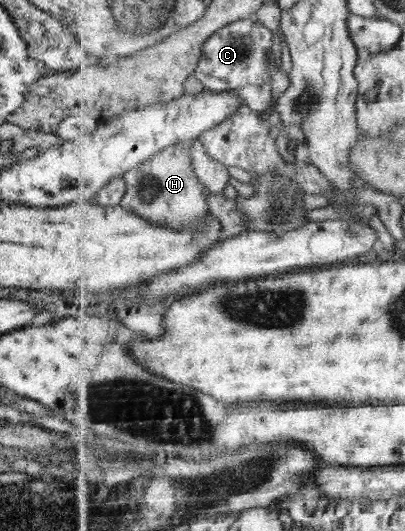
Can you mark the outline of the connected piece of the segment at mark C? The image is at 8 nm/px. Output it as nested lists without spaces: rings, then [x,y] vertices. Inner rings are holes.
[[[240,19],[216,31],[205,42],[195,76],[203,83],[205,90],[213,92],[231,91],[245,85],[271,83],[269,63],[273,49],[273,33],[259,20]]]

